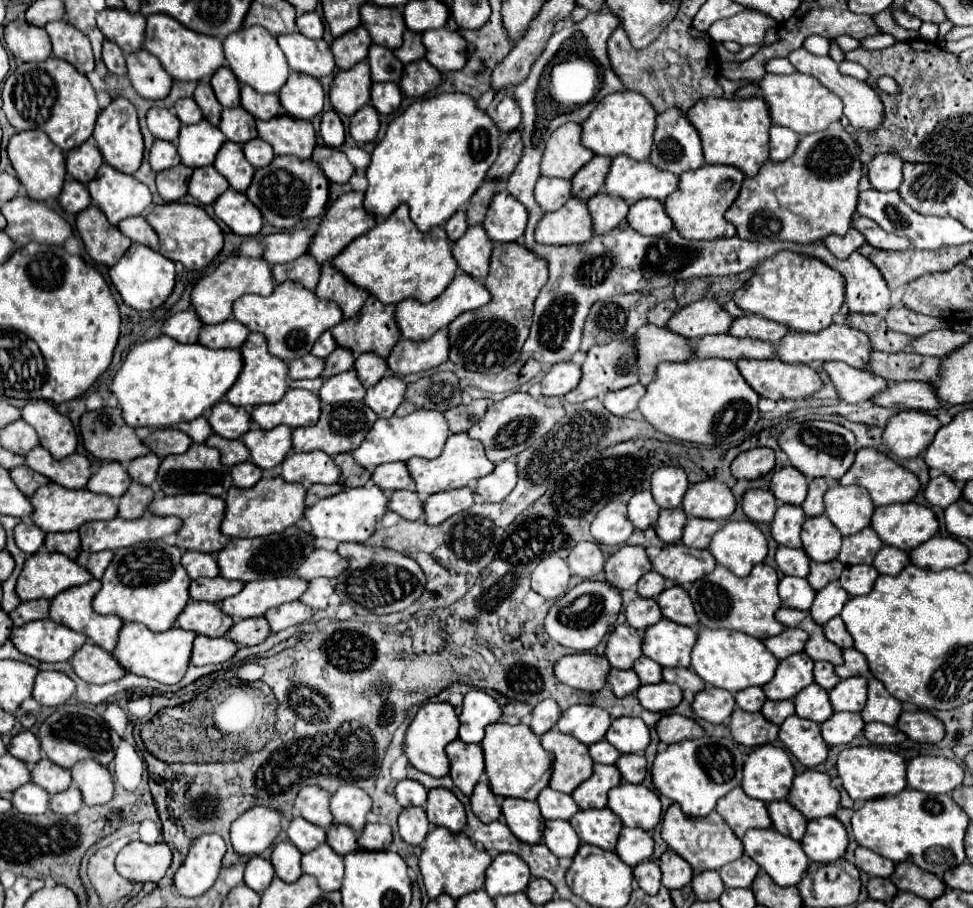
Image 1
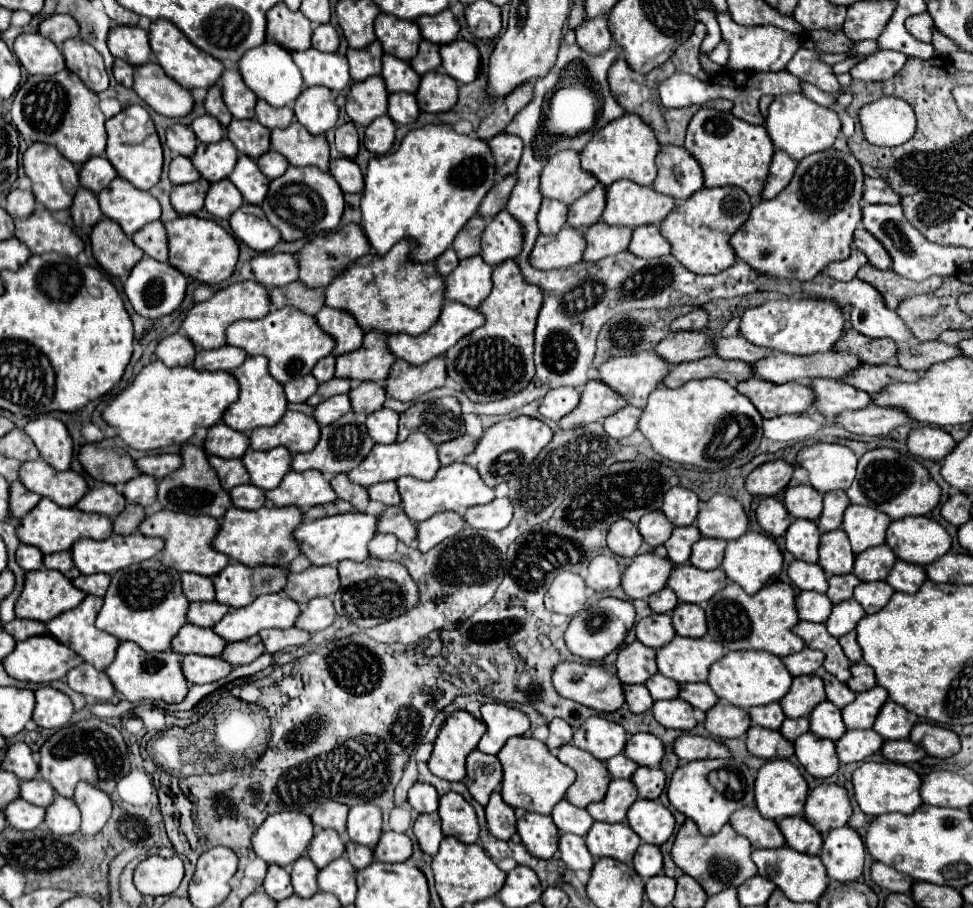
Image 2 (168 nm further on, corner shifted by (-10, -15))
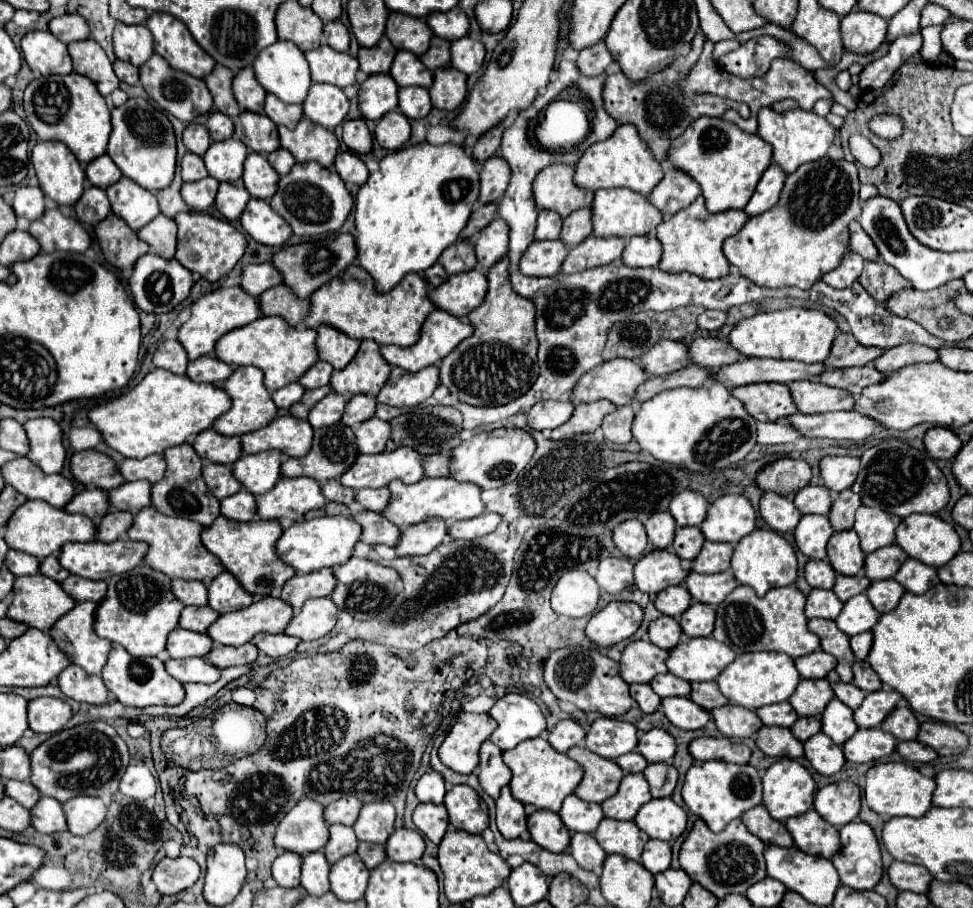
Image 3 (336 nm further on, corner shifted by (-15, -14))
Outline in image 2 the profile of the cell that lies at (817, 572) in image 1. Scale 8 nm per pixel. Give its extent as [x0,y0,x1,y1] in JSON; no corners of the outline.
[826,574,860,604]

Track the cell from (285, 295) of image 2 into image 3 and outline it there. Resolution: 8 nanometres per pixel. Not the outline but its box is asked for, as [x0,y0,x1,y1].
[259,285,309,327]

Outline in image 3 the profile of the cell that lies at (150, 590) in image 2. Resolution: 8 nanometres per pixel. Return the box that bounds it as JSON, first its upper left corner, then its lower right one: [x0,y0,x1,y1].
[93,565,185,657]

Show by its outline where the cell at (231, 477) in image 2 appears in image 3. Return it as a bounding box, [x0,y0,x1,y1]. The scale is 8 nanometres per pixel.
[203,463,241,501]

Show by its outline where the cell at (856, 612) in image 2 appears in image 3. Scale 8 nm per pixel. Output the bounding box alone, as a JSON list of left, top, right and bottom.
[835,593,879,635]

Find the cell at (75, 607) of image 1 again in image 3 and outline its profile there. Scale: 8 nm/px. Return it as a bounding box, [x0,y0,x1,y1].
[49,601,111,675]

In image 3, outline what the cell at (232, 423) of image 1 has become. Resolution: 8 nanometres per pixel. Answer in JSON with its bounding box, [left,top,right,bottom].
[193,429,241,465]

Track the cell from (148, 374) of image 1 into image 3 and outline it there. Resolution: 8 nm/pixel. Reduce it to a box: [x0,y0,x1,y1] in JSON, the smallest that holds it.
[89,369,231,459]

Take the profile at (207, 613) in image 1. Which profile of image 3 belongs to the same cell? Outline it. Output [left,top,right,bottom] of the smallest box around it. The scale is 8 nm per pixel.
[167,627,213,659]

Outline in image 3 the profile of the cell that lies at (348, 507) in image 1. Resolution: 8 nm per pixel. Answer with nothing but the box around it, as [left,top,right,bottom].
[275,515,361,573]

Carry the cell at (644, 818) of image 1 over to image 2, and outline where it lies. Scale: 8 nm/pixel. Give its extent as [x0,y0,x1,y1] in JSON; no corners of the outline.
[628,800,674,846]

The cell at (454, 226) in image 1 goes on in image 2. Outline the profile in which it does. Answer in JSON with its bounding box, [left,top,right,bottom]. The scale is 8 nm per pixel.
[436,248,458,276]

